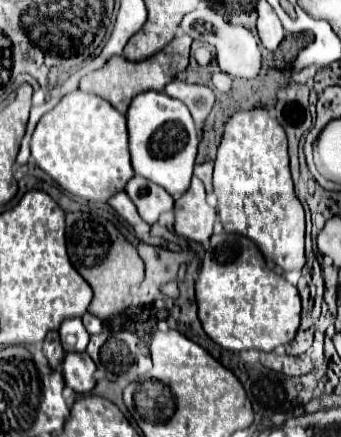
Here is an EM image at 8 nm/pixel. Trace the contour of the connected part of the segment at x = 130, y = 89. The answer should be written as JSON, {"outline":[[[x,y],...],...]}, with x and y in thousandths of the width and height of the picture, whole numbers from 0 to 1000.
{"outline":[[[540,78],[540,82],[516,82],[493,105],[475,110],[475,119],[463,119],[463,124],[452,124],[452,128],[416,137],[416,142],[381,142],[364,128],[328,128],[293,160],[264,165],[258,174],[246,174],[235,183],[235,206],[305,224],[346,256],[364,261],[375,252],[375,238],[381,238],[387,220],[399,220],[405,211],[422,211],[422,206],[475,211],[481,192],[493,192],[493,183],[510,183],[510,174],[551,151],[557,105],[563,105],[563,87]]]}

